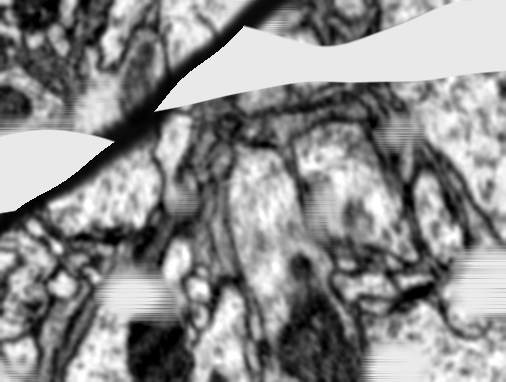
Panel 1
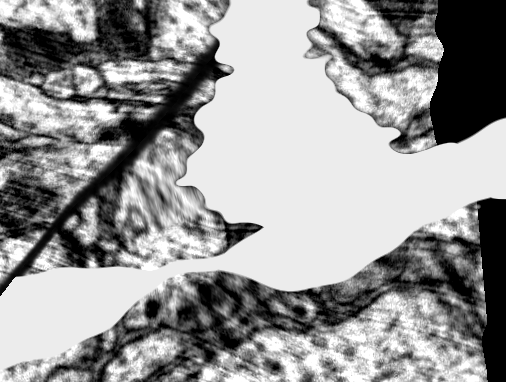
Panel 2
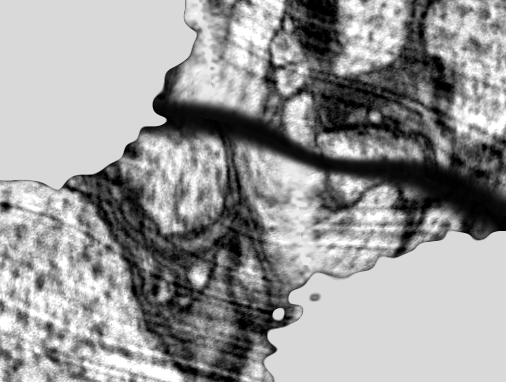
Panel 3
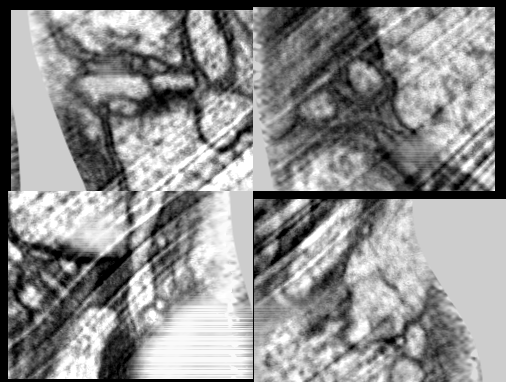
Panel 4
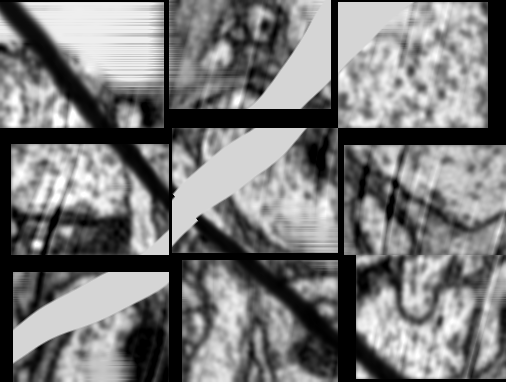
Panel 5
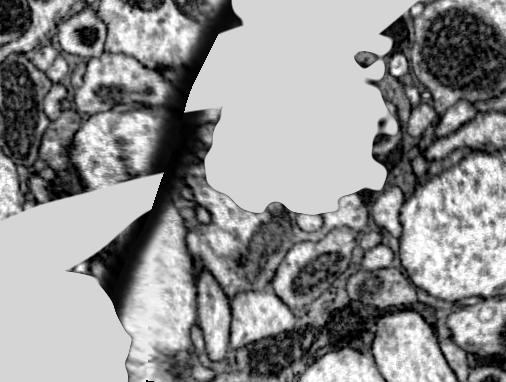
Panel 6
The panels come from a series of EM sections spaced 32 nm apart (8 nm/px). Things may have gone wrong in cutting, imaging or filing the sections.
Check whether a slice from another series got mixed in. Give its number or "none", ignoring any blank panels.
6

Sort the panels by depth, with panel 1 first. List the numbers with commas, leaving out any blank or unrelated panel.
1, 4, 5, 2, 3

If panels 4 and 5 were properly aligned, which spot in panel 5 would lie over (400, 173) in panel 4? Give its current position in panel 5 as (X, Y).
(317, 167)

